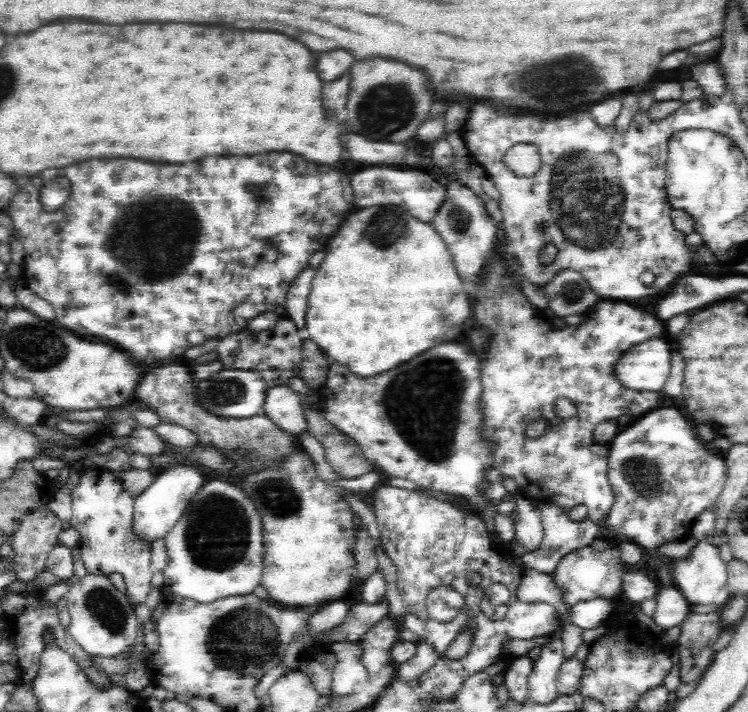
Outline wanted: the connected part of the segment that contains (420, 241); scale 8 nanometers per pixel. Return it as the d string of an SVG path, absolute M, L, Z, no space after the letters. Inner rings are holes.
M382 205L350 212L325 248L328 248L326 258L320 268L315 269L312 292L307 298L306 327L310 338L328 358L340 362L357 377L382 374L384 370L396 368L398 362L408 362L422 350L442 342L452 343L462 332L464 322L472 316L472 304L468 302L465 286L443 238L431 223L420 222L405 209ZM448 304L448 318L440 318L442 308L448 308Z

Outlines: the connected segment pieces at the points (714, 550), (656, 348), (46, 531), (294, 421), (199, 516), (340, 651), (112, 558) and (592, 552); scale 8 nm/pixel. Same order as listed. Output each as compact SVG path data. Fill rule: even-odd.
M700 541L683 559L672 559L673 585L691 605L706 606L709 604L723 605L732 597L732 591L727 585L727 563L720 559L718 547Z
M658 337L632 345L614 362L614 375L626 388L662 390L670 374L670 354L673 350L668 340Z
M40 509L32 511L20 522L20 528L10 537L13 548L13 567L18 580L30 582L38 574L46 570L48 554L52 548L59 544L58 535L62 530L63 522L50 509Z
M288 385L270 387L263 409L264 415L288 434L297 436L308 428L301 396Z
M208 480L164 538L168 562L162 572L165 578L162 587L201 604L252 594L261 584L264 552L261 518L248 497L224 480Z
M351 642L332 644L331 653L337 659L333 670L331 691L338 696L350 696L354 686L366 680L366 667L362 666L362 647Z
M92 466L90 470L80 475L80 482L72 493L72 516L68 523L78 531L80 541L76 544L81 554L80 562L90 574L104 575L108 577L113 572L120 572L127 588L125 596L130 602L132 609L145 604L152 588L151 571L151 546L140 538L134 530L134 504L135 498L128 495L122 483L116 479L114 472Z
M597 539L589 547L579 548L575 552L566 554L554 568L554 581L562 591L562 600L566 608L584 600L604 598L616 600L621 598L622 575L625 572L619 561L619 554L614 545L606 539Z

